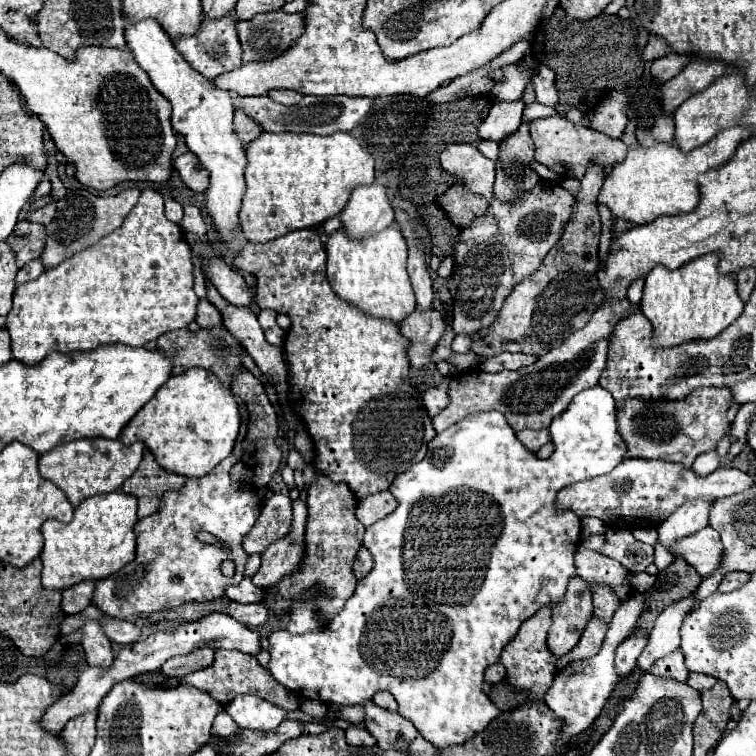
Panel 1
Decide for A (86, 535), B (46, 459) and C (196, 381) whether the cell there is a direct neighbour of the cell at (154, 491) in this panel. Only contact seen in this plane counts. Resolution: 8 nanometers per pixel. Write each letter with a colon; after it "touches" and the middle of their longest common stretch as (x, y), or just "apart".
A: touches (136, 500)
B: touches (135, 470)
C: touches (162, 466)

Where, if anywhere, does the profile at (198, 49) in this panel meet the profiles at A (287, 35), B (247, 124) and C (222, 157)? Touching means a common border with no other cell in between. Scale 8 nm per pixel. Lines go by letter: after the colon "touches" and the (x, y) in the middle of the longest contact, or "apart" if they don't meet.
A: touches (239, 41)
B: apart
C: touches (188, 62)

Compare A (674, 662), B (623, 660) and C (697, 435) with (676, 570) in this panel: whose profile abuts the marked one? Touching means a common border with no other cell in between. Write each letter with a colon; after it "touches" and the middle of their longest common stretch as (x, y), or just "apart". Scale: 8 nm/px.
A: apart
B: touches (639, 633)
C: apart

